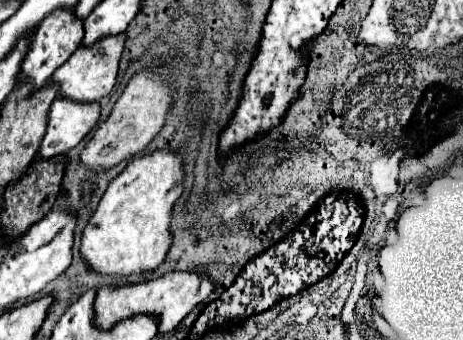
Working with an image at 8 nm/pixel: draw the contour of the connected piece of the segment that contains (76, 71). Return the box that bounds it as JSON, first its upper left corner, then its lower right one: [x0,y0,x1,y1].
[49,33,125,103]

